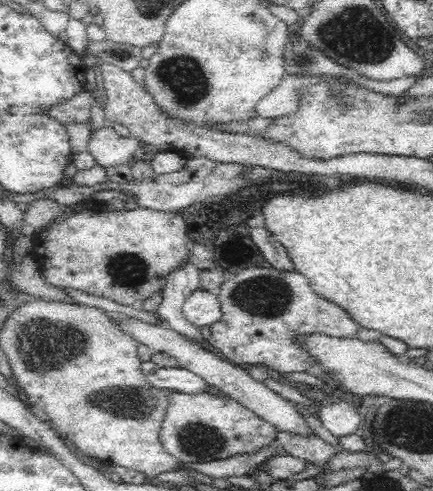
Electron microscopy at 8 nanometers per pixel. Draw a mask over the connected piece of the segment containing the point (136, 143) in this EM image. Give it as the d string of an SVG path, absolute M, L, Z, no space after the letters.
M106 126L89 138L86 148L97 166L105 169L108 166L127 164L138 152L140 144L141 141L134 136L121 137L112 126Z

